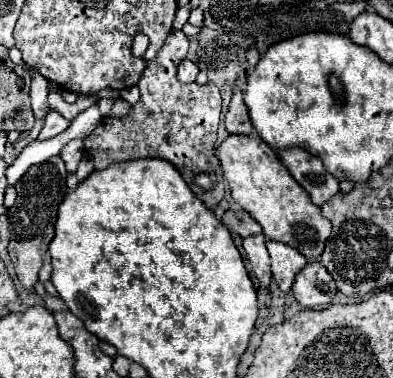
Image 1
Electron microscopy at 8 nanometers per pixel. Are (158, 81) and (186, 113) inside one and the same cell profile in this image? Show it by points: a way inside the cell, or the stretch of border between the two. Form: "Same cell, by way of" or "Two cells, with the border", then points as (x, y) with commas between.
Same cell, by way of (163, 104)

